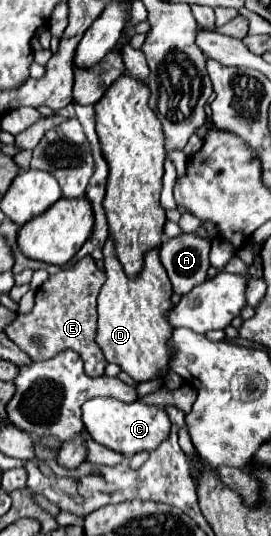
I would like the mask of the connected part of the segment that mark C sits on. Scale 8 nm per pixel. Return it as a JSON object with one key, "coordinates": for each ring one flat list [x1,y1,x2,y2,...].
{"coordinates":[[99,397,95,401,87,401,83,405,83,429,85,433,97,441,99,445,117,451,125,457,135,455,139,451,153,451,157,449,157,445,161,441,167,439,167,433,171,431,171,421,167,417,167,413,159,407,153,405,145,405,141,401,135,403,123,403,123,401,115,401,111,397]]}

